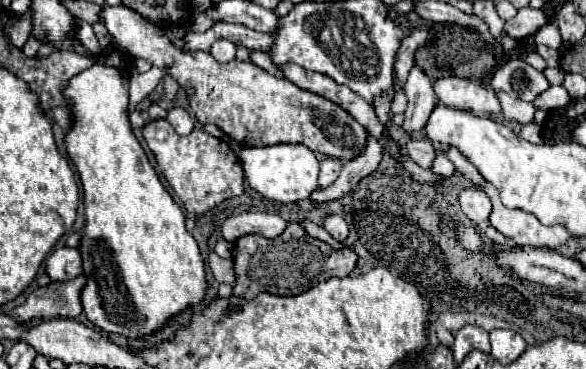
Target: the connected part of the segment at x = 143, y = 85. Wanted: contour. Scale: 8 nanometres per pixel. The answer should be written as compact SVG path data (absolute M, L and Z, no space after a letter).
M152 67L146 73L134 73L130 79L130 107L128 107L128 111L134 111L134 107L154 91L154 87L158 85L158 81L164 75L166 73L158 67Z

